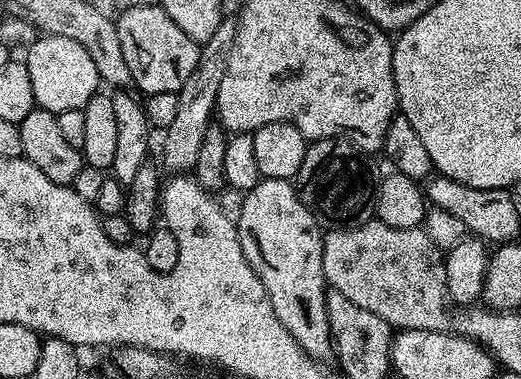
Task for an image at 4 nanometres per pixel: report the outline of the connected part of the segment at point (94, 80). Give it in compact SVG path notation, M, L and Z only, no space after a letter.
M40 35L26 49L25 63L29 70L29 79L33 81L33 98L36 105L50 112L58 114L65 110L83 108L100 91L101 81L97 74L97 66L93 66L93 58L89 58L85 46L81 46L81 42L73 42L73 38Z

